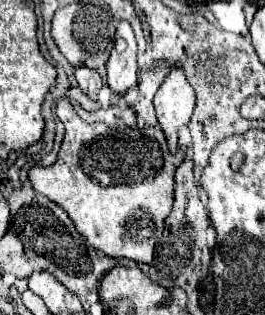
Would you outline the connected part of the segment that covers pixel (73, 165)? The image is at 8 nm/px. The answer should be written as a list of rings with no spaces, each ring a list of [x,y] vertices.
[[[68,99],[58,101],[56,115],[64,123],[64,139],[58,153],[58,159],[50,167],[32,167],[28,171],[28,179],[36,193],[46,195],[50,201],[66,209],[68,217],[72,219],[74,227],[82,237],[92,245],[96,251],[112,259],[132,259],[138,263],[152,263],[154,261],[154,245],[164,231],[164,219],[172,209],[174,203],[174,171],[182,163],[186,147],[178,147],[176,155],[168,151],[168,143],[164,133],[158,127],[144,127],[144,129],[110,129],[104,123],[86,125],[76,111],[72,109]]]

